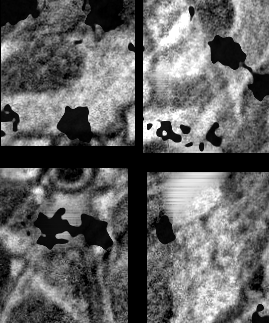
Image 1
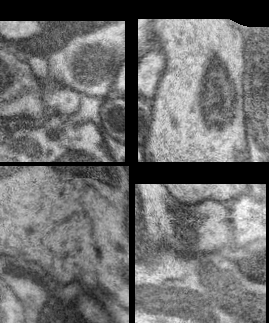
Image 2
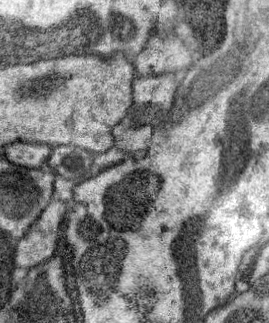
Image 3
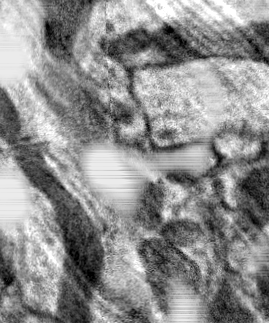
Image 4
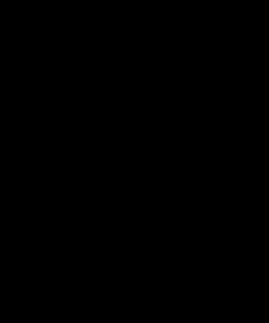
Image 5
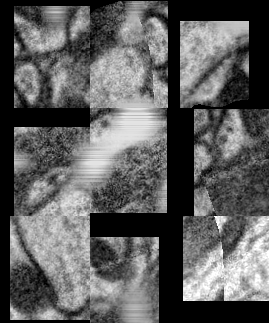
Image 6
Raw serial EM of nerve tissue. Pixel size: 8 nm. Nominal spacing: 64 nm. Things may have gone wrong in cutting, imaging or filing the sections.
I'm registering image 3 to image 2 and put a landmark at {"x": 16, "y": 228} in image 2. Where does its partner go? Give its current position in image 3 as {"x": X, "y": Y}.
{"x": 207, "y": 269}

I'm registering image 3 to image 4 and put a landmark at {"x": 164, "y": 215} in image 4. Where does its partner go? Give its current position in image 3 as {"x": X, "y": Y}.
{"x": 97, "y": 212}

